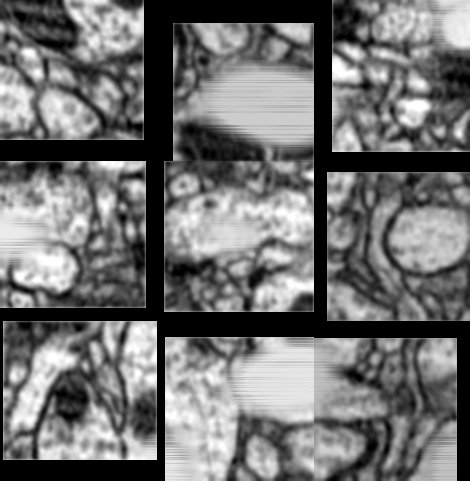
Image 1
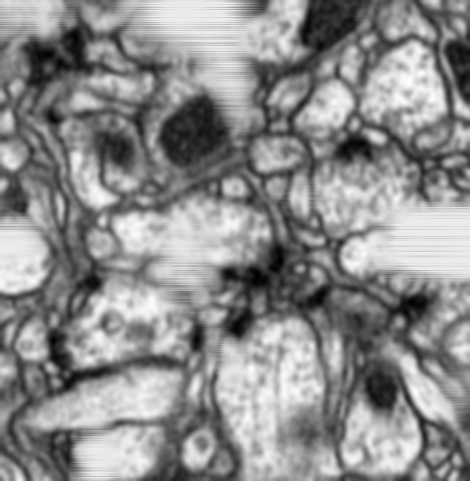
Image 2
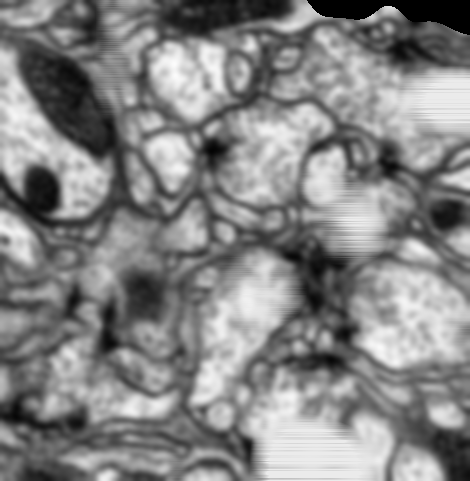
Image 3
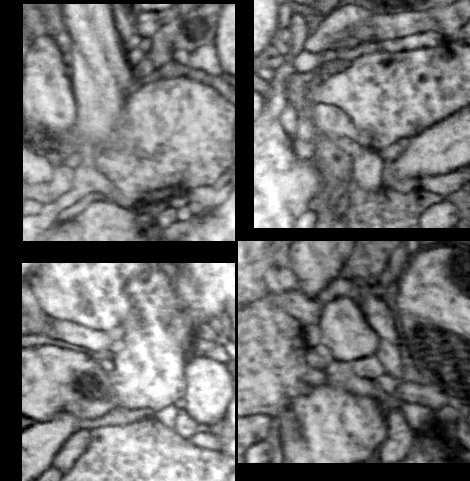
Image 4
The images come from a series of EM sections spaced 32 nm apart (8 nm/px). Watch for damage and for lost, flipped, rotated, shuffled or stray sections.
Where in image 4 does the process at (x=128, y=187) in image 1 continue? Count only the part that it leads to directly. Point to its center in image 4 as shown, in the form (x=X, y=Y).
(x=277, y=280)

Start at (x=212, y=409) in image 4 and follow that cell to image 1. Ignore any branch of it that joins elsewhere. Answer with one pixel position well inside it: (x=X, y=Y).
(x=38, y=265)

